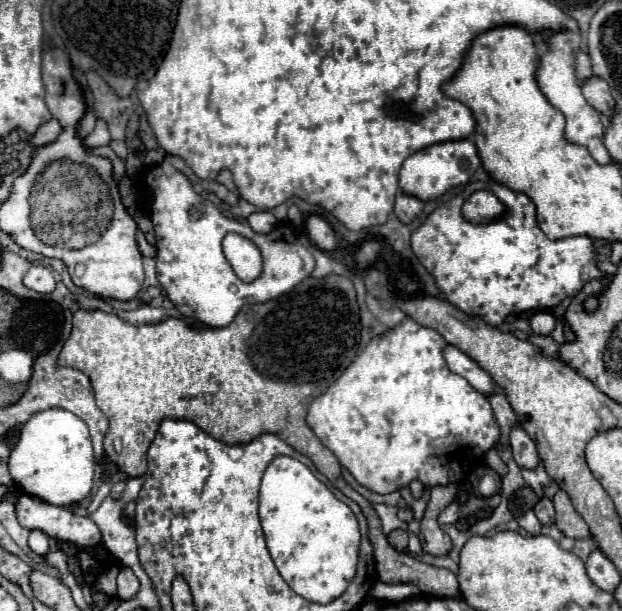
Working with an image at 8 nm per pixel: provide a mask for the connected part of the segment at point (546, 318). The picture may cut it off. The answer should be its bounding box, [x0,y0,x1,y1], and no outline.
[531,312,555,334]

